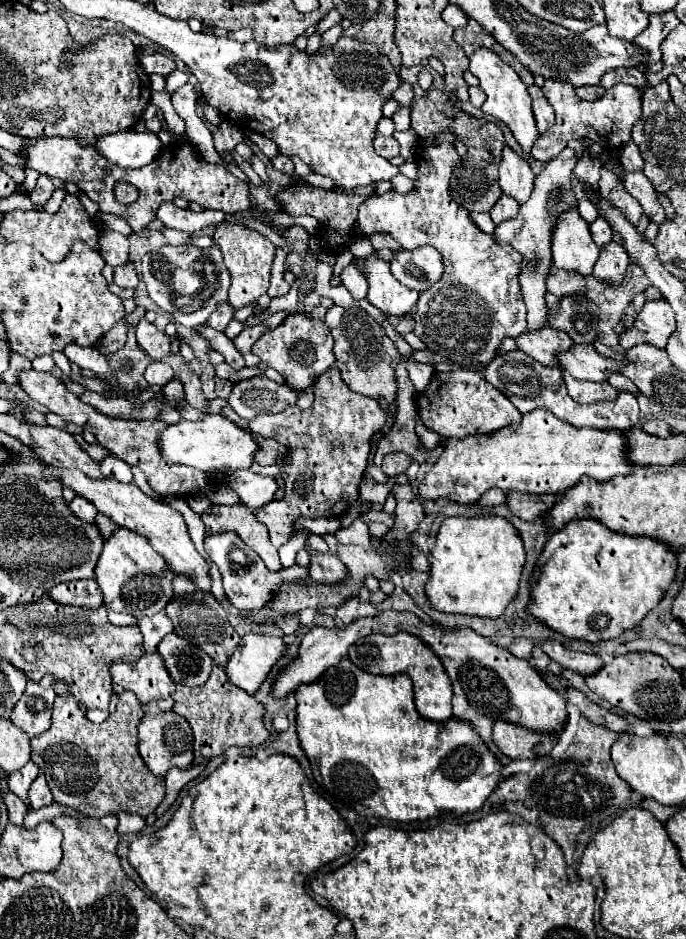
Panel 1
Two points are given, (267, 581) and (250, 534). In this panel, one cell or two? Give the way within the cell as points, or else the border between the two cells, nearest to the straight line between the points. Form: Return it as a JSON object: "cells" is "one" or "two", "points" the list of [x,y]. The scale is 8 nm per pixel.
{"cells":"two","points":[[206,533],[236,532],[239,538],[263,559],[265,566],[269,570],[280,572],[284,569]]}

